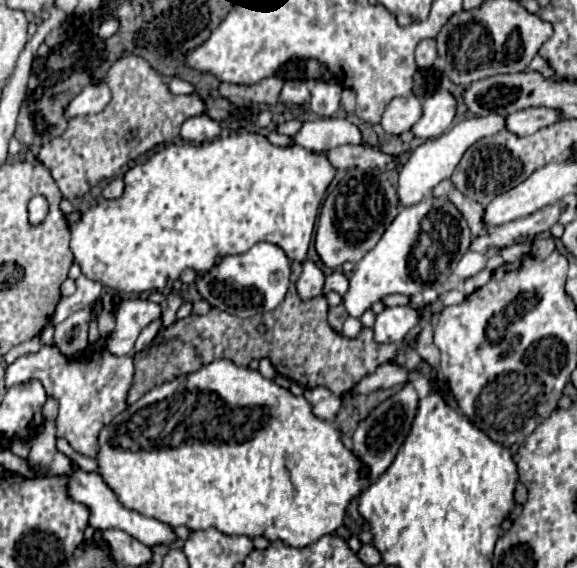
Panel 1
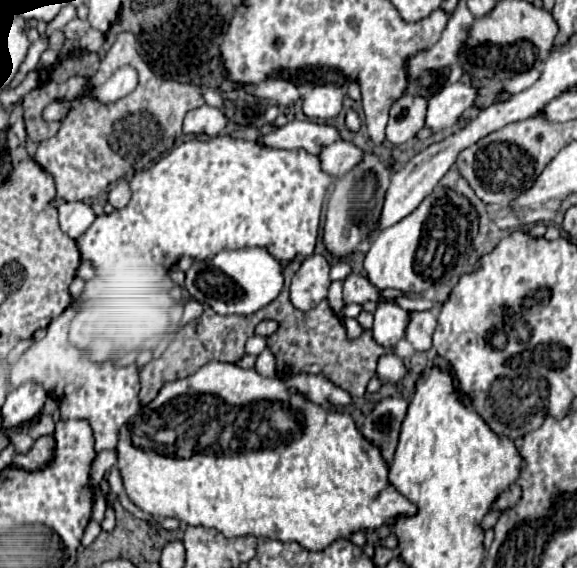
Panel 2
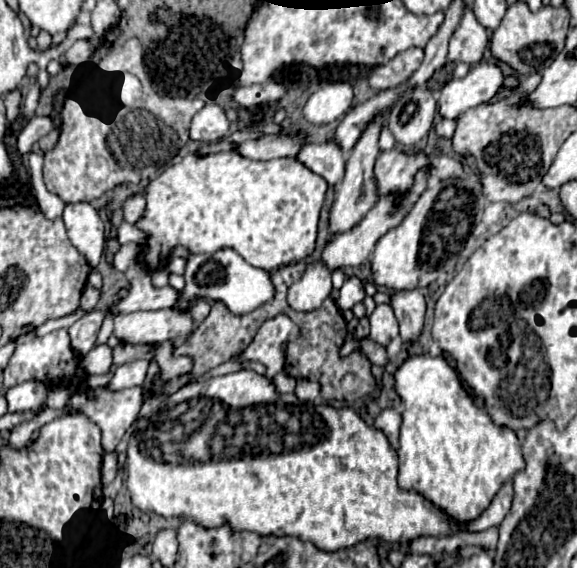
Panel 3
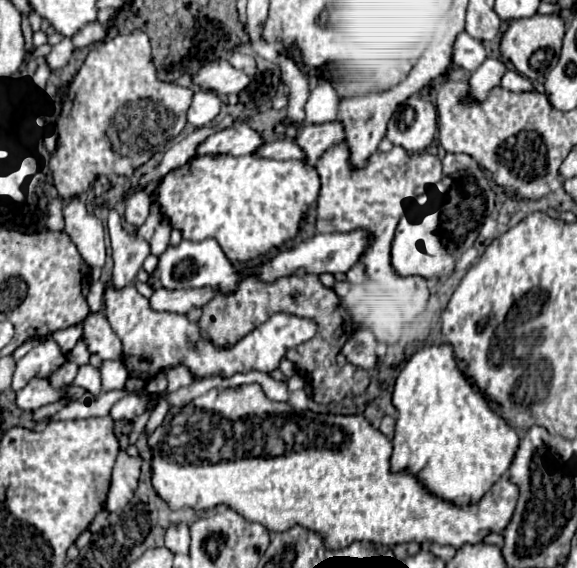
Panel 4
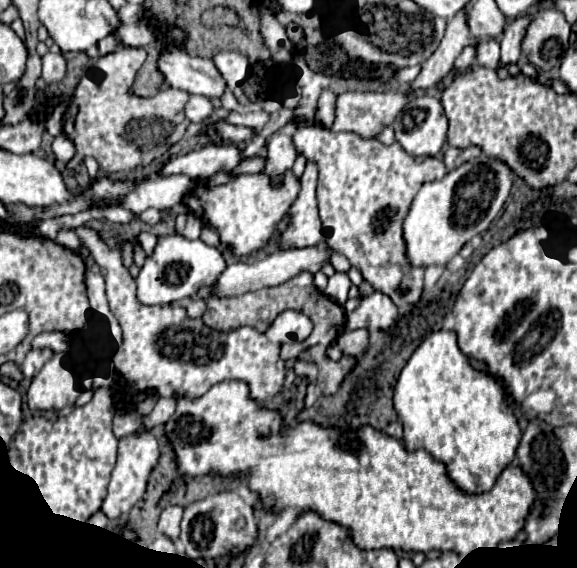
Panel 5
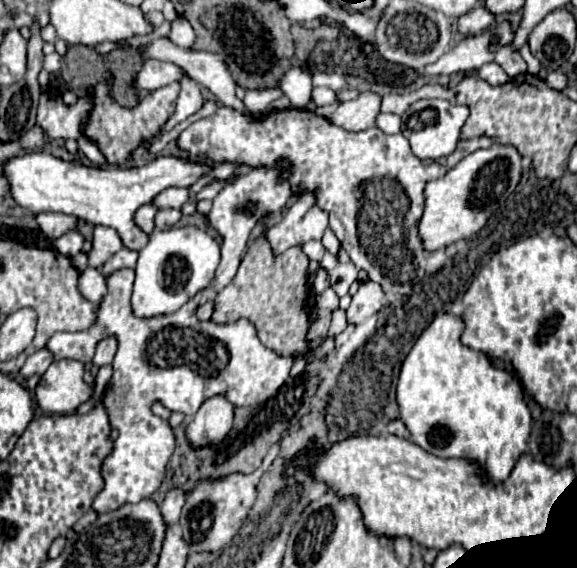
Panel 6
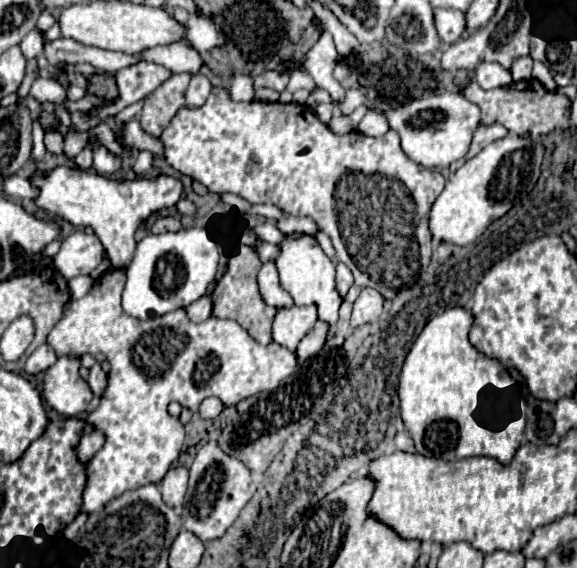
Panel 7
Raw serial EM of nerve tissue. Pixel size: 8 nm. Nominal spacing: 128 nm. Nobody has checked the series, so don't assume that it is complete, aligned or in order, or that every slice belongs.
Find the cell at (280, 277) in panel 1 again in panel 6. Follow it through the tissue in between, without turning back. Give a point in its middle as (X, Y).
(177, 263)

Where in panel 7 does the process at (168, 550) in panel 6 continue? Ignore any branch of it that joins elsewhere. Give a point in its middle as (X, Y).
(186, 553)

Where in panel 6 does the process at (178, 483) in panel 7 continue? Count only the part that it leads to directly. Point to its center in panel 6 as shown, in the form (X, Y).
(170, 509)

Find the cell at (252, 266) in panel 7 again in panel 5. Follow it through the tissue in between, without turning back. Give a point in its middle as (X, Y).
(258, 309)

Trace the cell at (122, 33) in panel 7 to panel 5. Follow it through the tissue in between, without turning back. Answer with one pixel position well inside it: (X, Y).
(76, 20)

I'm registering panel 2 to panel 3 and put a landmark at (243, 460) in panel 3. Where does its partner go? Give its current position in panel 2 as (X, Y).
(245, 459)

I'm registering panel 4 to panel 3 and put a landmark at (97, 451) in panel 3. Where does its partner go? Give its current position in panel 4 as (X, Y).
(99, 452)

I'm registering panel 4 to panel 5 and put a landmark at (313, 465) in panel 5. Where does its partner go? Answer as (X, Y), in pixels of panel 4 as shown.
(310, 465)

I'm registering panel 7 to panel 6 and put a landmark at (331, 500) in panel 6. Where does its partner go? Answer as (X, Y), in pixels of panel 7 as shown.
(329, 508)

